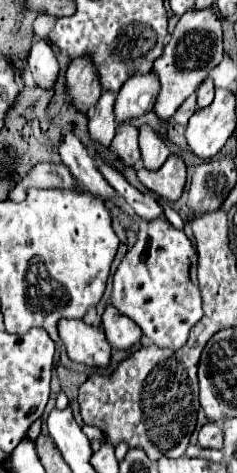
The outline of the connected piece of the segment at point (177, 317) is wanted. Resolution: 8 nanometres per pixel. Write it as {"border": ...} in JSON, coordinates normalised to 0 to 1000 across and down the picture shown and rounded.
{"border":[[[603,471],[578,514],[536,531],[527,548],[494,564],[477,581],[477,611],[468,611],[468,645],[595,691],[595,700],[662,729],[705,738],[755,738],[781,729],[806,691],[848,674],[848,624],[840,603],[823,598],[831,573],[831,535],[806,526],[789,497],[738,480],[688,480],[688,471]]]}

